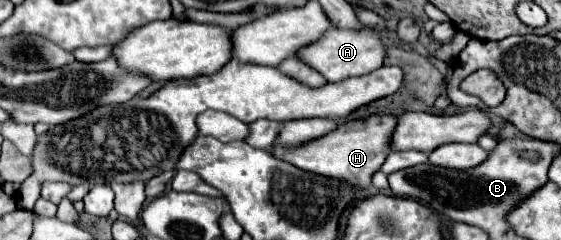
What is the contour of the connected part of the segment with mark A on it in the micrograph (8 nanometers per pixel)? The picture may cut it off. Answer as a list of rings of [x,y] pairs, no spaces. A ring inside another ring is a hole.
[[[331,27],[329,35],[321,39],[321,43],[313,43],[313,47],[305,47],[305,51],[297,53],[305,63],[309,63],[315,71],[319,71],[327,81],[343,81],[349,77],[359,77],[379,69],[387,57],[387,47],[381,41],[377,29],[339,29]]]

